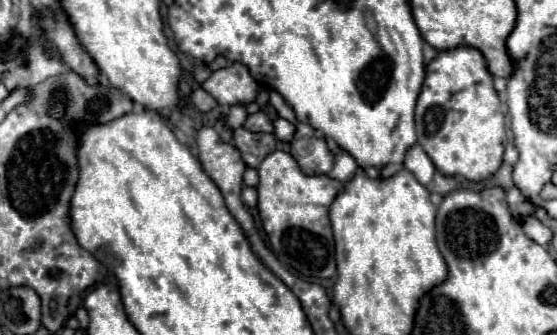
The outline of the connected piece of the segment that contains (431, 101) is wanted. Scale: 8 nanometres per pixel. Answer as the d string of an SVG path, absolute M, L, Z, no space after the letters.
M455 47L437 53L425 67L425 81L415 107L415 127L417 143L441 173L481 181L499 169L507 133L505 115L481 51Z

